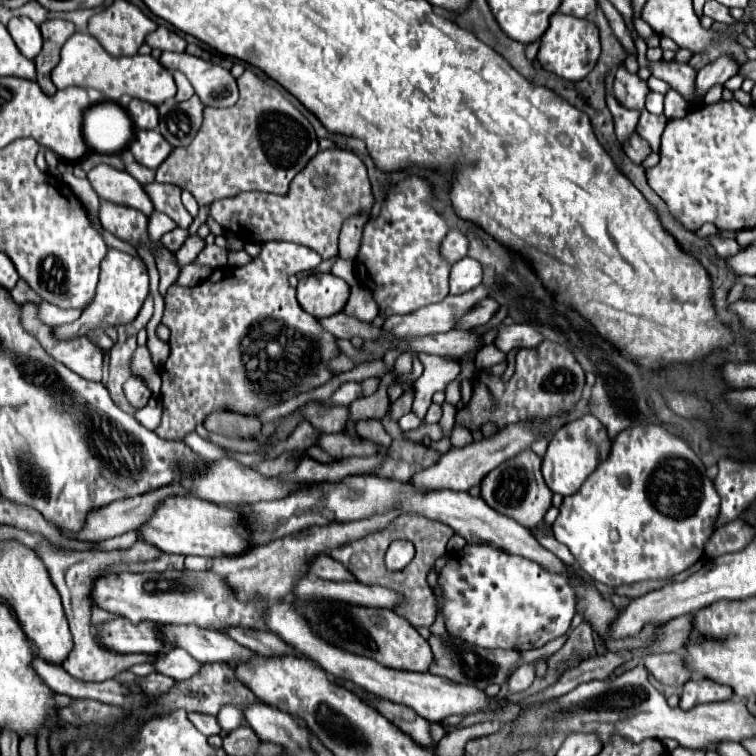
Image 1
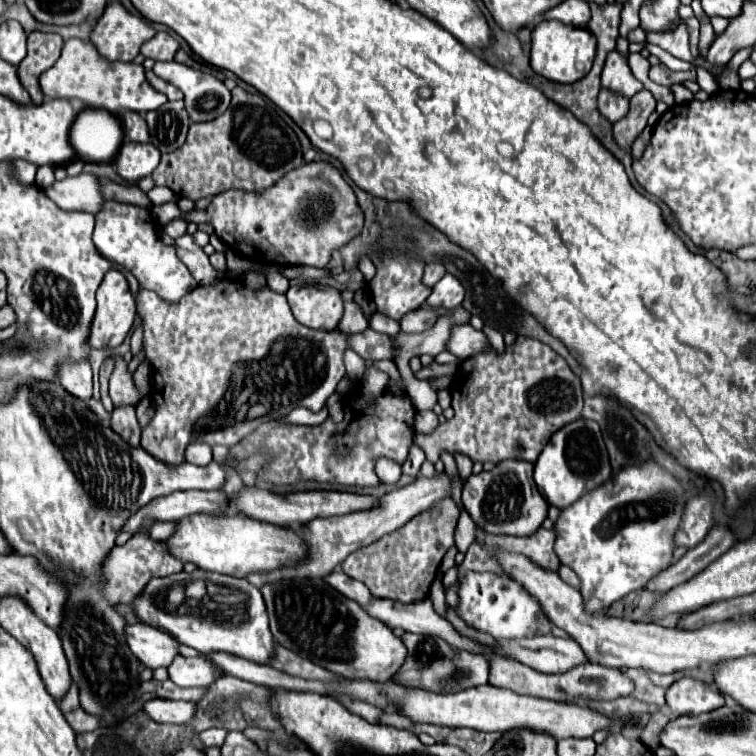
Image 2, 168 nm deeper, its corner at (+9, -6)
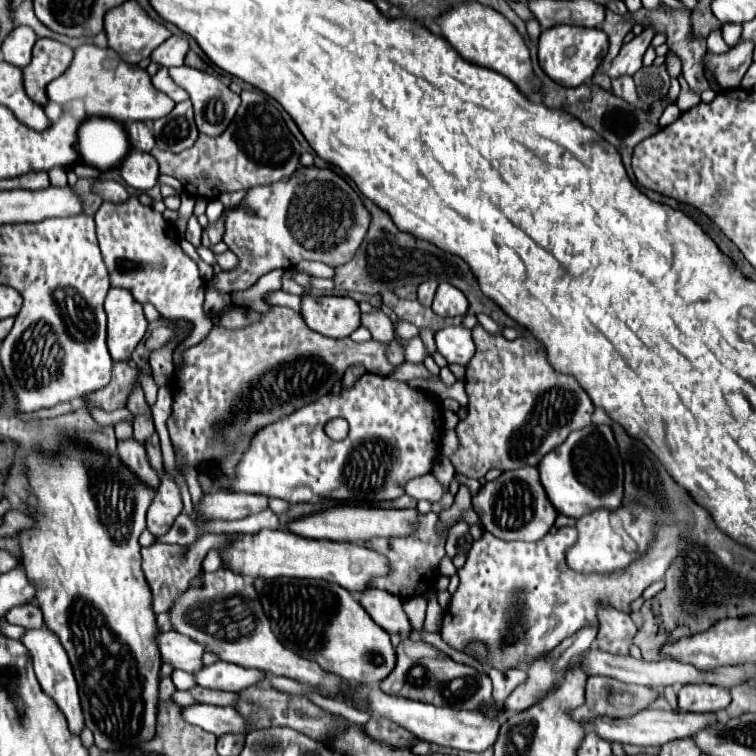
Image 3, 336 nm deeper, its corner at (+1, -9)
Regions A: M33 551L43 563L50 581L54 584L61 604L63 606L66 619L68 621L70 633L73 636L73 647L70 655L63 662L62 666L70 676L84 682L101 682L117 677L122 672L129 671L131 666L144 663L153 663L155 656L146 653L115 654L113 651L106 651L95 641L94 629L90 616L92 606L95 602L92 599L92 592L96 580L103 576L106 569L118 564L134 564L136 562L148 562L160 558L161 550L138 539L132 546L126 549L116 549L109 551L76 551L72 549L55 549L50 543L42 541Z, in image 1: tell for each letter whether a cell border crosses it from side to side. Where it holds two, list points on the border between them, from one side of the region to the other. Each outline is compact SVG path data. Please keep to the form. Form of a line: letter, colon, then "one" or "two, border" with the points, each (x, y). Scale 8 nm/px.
A: one

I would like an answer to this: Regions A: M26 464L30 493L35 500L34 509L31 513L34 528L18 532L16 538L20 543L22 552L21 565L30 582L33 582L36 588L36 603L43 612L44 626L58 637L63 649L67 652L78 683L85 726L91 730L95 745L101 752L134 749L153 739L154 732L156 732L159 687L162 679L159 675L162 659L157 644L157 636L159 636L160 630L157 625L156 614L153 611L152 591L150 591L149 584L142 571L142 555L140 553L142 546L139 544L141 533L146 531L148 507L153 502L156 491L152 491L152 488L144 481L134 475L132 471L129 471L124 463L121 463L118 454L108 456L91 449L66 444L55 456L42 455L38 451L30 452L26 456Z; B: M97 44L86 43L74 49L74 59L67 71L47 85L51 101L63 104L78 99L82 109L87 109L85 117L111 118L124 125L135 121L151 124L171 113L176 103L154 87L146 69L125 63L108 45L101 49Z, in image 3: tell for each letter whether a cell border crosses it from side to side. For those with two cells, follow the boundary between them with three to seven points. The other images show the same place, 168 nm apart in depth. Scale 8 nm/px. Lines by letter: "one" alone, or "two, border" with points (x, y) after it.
A: one
B: one

